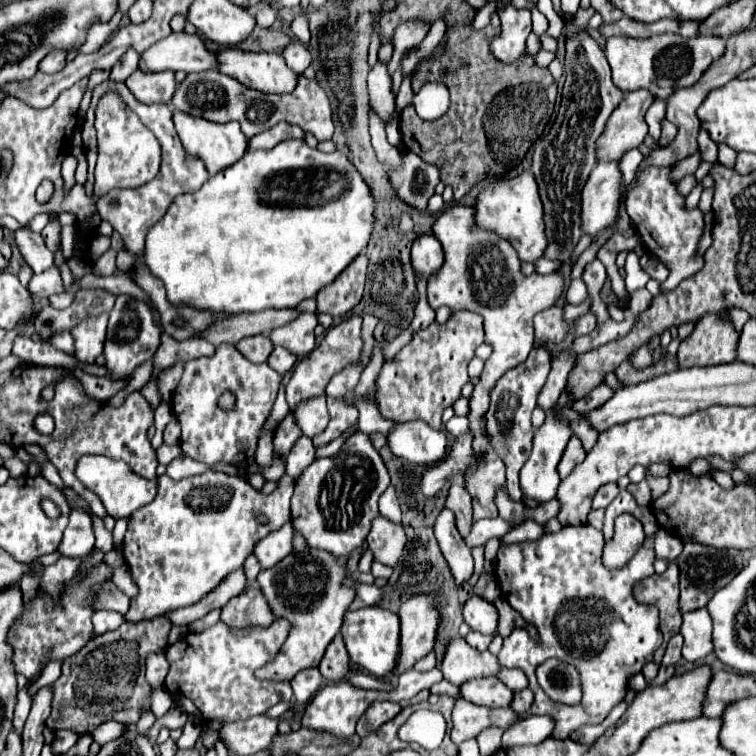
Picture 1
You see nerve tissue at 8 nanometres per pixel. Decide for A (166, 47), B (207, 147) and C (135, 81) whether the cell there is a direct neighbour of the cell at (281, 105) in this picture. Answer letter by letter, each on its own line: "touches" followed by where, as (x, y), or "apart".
A: touches (202, 70)
B: touches (213, 121)
C: touches (174, 94)

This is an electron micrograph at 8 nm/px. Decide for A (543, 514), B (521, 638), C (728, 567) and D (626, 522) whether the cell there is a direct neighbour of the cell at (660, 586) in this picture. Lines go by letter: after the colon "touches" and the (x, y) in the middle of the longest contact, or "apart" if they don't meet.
A: apart
B: touches (652, 605)
C: touches (678, 587)
D: apart

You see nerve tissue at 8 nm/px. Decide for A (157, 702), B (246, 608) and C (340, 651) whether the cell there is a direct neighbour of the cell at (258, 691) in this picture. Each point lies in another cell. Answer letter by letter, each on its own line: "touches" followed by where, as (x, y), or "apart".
A: touches (169, 693)
B: touches (247, 629)
C: apart

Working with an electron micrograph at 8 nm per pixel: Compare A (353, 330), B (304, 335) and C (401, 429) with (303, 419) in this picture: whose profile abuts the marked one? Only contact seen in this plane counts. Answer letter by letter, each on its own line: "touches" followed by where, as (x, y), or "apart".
A: touches (306, 398)
B: apart
C: apart

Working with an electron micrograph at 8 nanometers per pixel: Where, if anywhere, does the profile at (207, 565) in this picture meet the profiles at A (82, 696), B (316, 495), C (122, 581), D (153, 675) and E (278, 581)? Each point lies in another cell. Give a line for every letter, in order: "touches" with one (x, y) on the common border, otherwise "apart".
A: touches (145, 620)
B: touches (290, 500)
C: touches (132, 580)
D: apart
E: apart

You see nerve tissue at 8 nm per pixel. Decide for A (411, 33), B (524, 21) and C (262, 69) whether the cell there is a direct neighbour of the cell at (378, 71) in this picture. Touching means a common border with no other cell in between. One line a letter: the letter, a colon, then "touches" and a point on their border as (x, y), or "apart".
A: touches (387, 71)
B: apart
C: apart

